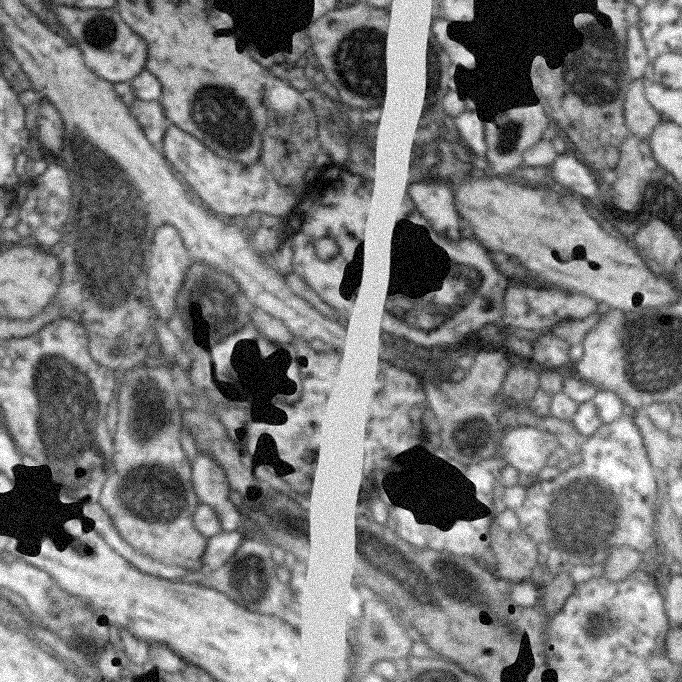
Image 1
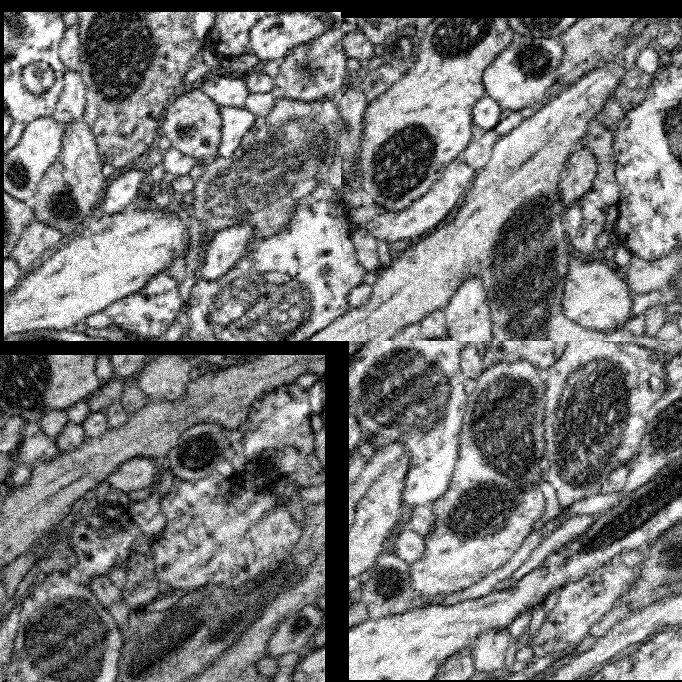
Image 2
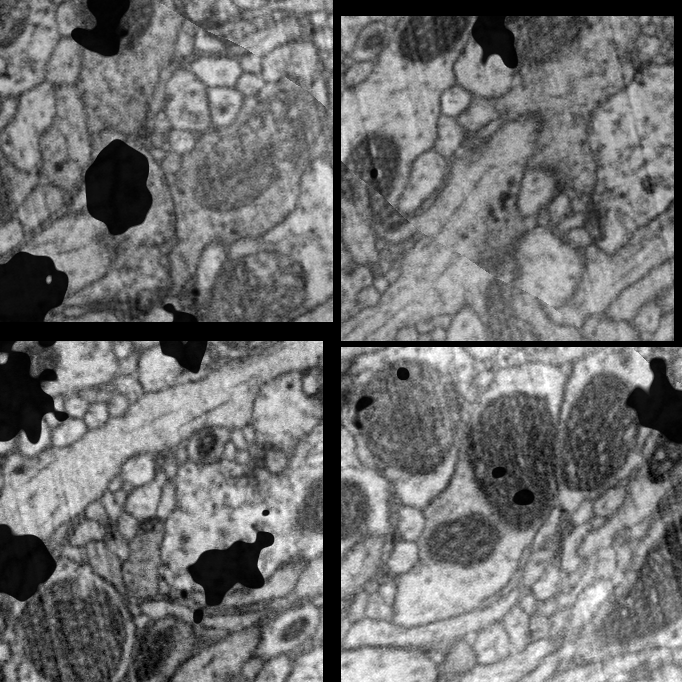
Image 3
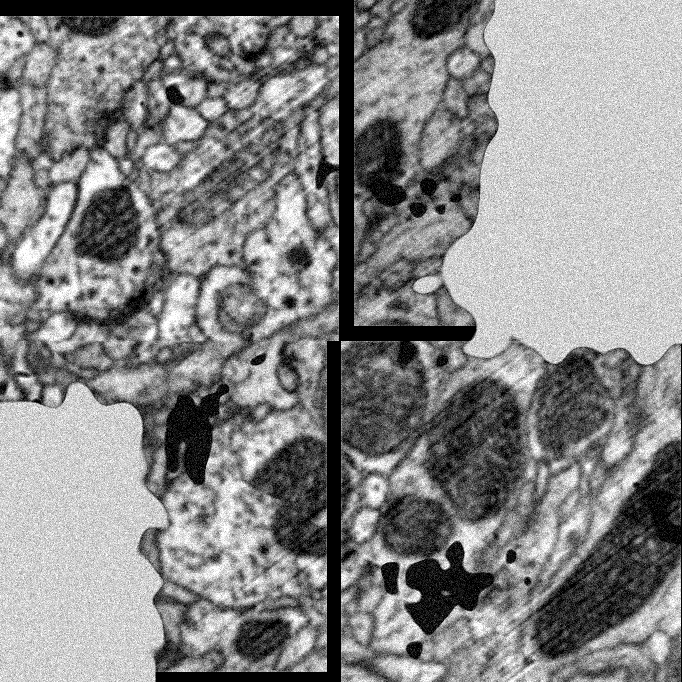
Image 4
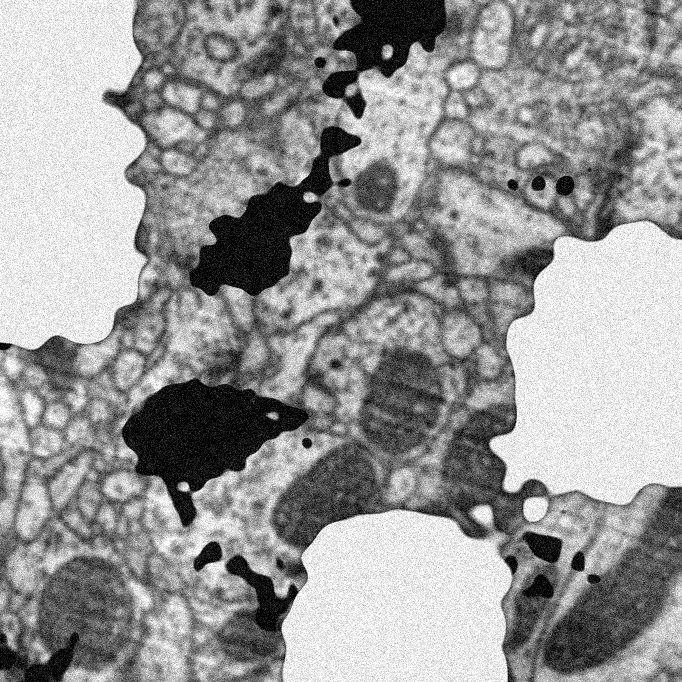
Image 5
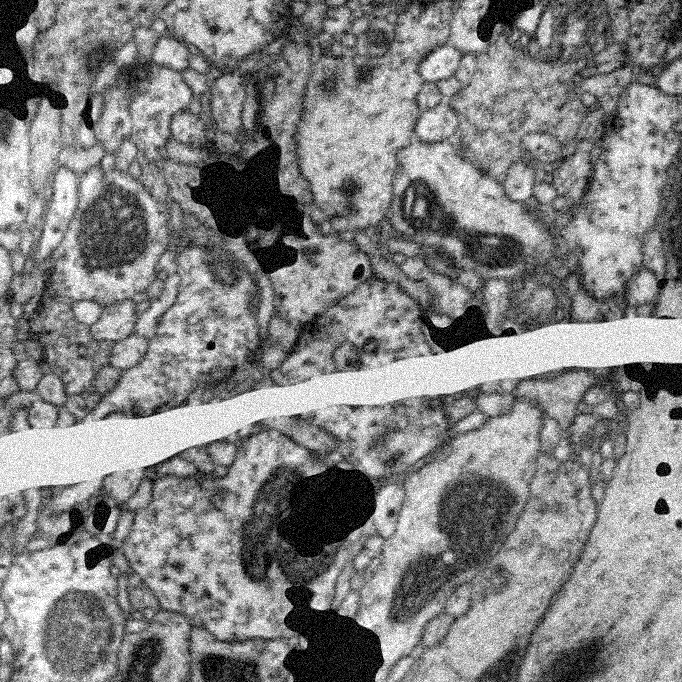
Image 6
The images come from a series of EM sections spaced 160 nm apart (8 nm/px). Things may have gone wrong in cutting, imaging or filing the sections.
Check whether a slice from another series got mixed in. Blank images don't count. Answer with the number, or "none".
none

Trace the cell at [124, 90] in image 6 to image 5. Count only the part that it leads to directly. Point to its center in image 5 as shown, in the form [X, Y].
[166, 126]

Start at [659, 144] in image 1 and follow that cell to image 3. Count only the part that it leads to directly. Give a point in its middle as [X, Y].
[20, 140]

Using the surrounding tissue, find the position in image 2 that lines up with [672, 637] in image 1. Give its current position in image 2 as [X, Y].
[2, 656]

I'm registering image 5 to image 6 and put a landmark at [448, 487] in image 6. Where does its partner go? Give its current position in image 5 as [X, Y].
[454, 459]

